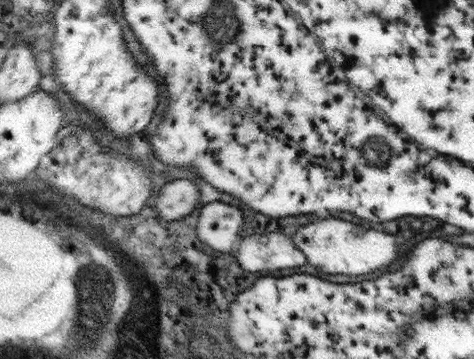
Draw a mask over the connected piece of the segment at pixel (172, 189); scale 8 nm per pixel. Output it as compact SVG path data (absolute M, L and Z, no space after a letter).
M192 177L190 181L178 179L172 183L166 183L156 197L158 216L164 221L176 221L194 210L194 206L198 205L199 197L199 187Z

